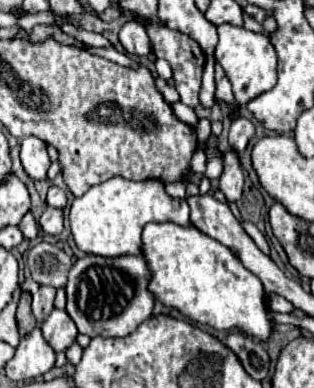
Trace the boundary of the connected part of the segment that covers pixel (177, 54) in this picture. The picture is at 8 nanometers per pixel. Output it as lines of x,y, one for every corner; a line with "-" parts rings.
138,17
138,21
144,25
144,29
146,29
148,37
150,37
152,51
156,53
156,57
166,59
170,63
172,73
174,73
174,87
180,93
180,101
184,105
188,105
188,107
198,107
198,89
200,89
202,69
204,69
204,61
206,61
204,51
200,49
200,45
192,37
188,37
188,35
184,35
180,31
172,31
162,23
152,23
146,17

